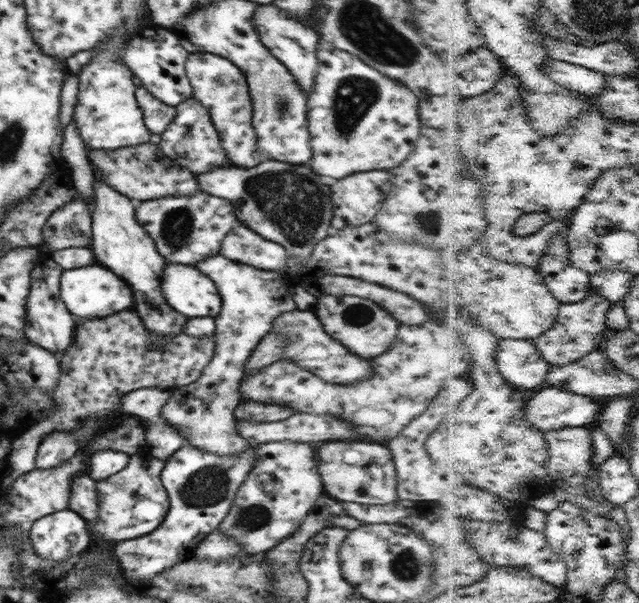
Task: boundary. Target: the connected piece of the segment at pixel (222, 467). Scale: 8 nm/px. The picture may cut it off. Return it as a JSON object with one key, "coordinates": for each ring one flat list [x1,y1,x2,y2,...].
{"coordinates":[[188,440,165,463,160,474,162,486,168,494,169,510,163,522,152,533,131,540,117,542,113,556,121,572,130,582,147,581,178,562,194,556,199,544,218,528,236,493,257,464,256,447,249,447,240,455,219,456,195,448]]}

